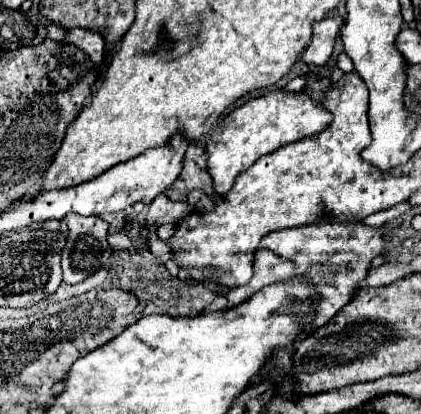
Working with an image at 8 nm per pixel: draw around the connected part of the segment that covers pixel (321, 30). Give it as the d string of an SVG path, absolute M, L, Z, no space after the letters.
M340 16L324 18L320 22L314 22L312 42L302 54L302 60L308 66L324 66L330 60L336 36L340 32L340 26L342 26L342 18Z

